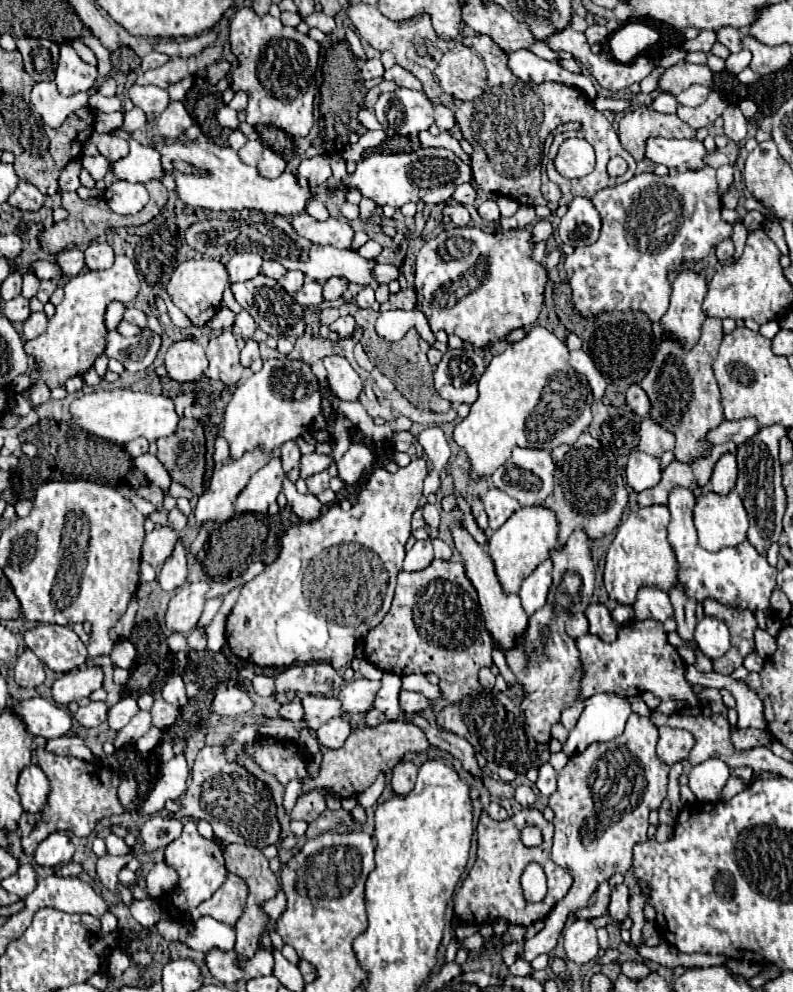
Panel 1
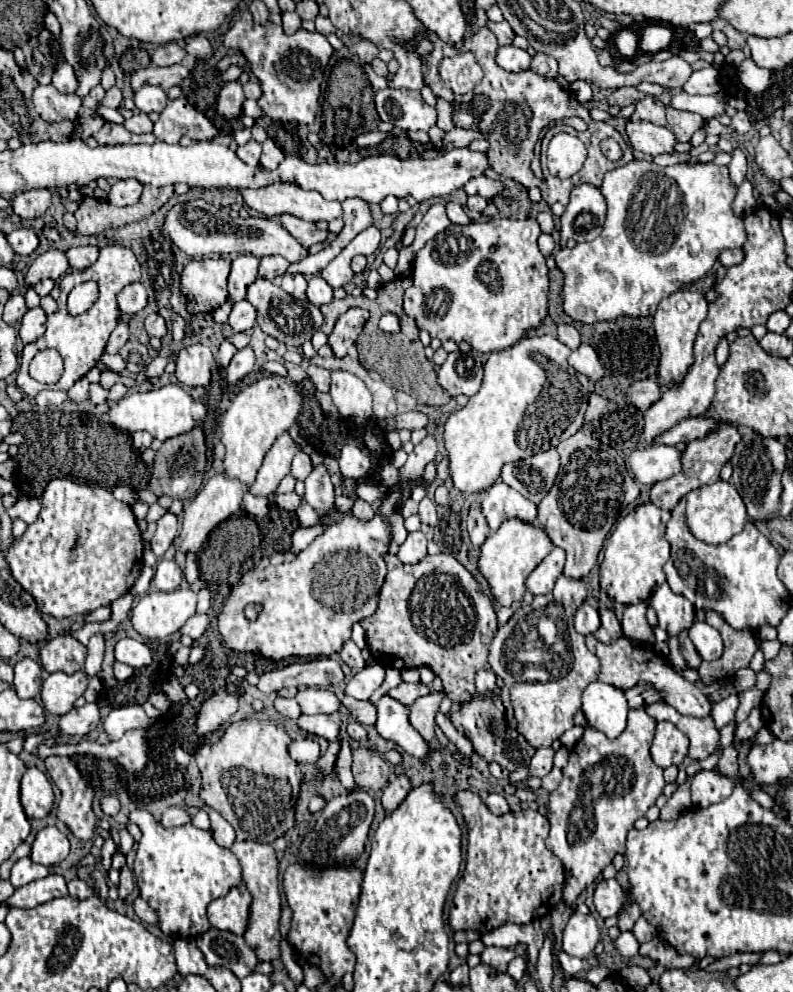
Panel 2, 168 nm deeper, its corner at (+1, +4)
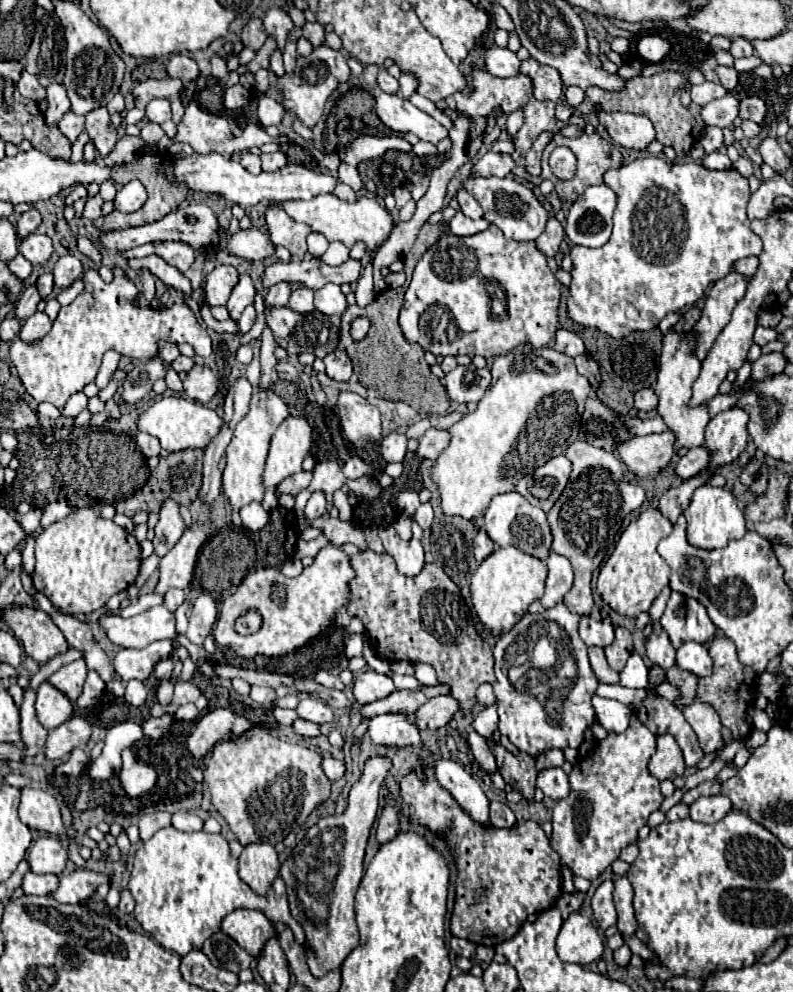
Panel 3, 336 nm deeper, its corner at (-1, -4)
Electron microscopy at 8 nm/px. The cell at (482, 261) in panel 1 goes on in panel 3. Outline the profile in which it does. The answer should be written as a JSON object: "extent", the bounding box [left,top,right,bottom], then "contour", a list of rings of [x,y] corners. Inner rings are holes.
{"extent":[398,225,562,359],"contour":[[[490,225],[486,231],[482,233],[476,233],[476,235],[470,235],[470,237],[456,237],[456,235],[444,235],[440,241],[436,241],[424,255],[422,259],[418,261],[416,269],[414,269],[414,275],[412,275],[412,281],[410,281],[410,287],[406,289],[406,295],[404,295],[404,305],[400,309],[400,319],[398,319],[398,325],[404,333],[404,337],[410,341],[410,343],[418,343],[424,351],[430,351],[434,355],[482,355],[486,359],[492,359],[492,357],[498,357],[498,355],[506,355],[510,353],[514,347],[518,345],[532,345],[532,347],[544,347],[548,345],[550,339],[554,339],[554,333],[556,333],[556,325],[558,325],[558,305],[560,305],[560,289],[562,289],[562,283],[552,275],[552,271],[548,269],[548,263],[546,263],[546,257],[536,249],[536,245],[532,241],[514,241],[514,239],[506,239],[502,235],[502,231],[496,227],[496,225]]]}

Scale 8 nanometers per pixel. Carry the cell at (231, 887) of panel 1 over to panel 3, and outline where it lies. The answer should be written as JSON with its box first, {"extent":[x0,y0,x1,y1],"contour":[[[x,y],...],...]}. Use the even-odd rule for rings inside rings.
{"extent":[222,909,276,957],"contour":[[[236,909],[226,915],[222,931],[230,935],[252,957],[258,957],[268,939],[276,937],[272,921],[262,911],[254,909]]]}

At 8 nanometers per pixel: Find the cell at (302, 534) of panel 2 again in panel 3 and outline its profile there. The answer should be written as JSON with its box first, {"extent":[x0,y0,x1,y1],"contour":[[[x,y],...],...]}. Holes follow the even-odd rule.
{"extent":[304,491,326,519],"contour":[[[316,491],[316,493],[312,493],[310,499],[308,499],[308,505],[306,505],[306,509],[304,509],[304,515],[306,515],[308,519],[318,519],[318,517],[322,517],[324,513],[326,513],[326,497],[324,497],[324,493]]]}

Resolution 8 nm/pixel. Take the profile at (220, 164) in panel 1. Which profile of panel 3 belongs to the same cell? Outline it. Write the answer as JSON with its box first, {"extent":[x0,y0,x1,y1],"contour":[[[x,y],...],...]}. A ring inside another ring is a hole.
{"extent":[282,195,394,251],"contour":[[[318,195],[310,201],[286,201],[282,203],[284,211],[292,215],[292,219],[308,223],[312,231],[324,233],[328,241],[342,241],[346,247],[352,247],[354,243],[362,241],[366,245],[366,251],[372,251],[380,247],[392,233],[394,229],[394,219],[392,215],[376,201],[370,197],[358,197],[354,203],[342,201],[336,195]]]}

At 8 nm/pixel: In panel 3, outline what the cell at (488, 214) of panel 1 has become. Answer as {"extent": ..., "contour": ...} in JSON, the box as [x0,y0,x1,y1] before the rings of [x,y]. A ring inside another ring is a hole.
{"extent":[458,189,484,219],"contour":[[[464,189],[458,191],[458,205],[460,205],[460,211],[464,215],[468,215],[470,219],[480,219],[484,215],[482,207],[478,205],[478,201],[468,191],[464,191]]]}

